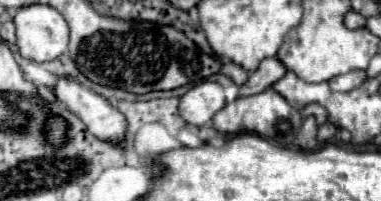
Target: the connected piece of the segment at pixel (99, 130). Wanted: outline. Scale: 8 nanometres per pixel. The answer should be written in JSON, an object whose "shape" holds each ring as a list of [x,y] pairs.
{"shape":[[[61,76],[53,86],[53,96],[69,112],[79,116],[83,124],[101,140],[119,142],[125,136],[127,122],[121,112],[117,112],[109,102],[97,92],[85,88],[69,76]]]}

